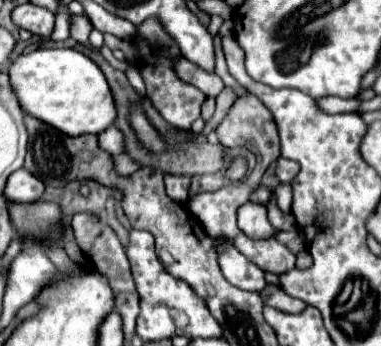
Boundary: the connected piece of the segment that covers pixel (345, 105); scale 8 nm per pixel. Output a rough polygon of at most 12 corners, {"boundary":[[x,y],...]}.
{"boundary":[[329,96],[317,100],[329,114],[359,112],[361,98]]}

